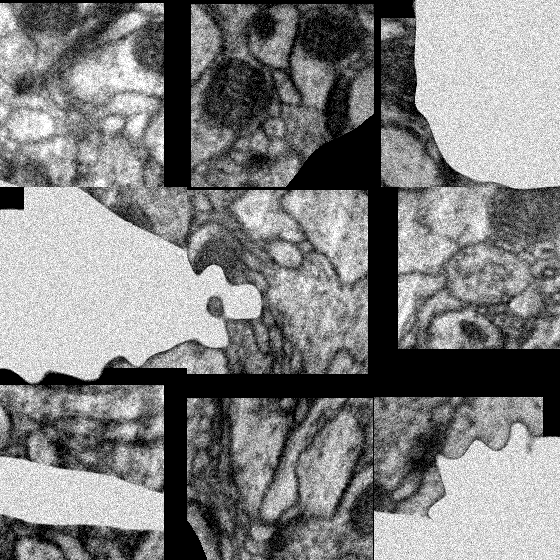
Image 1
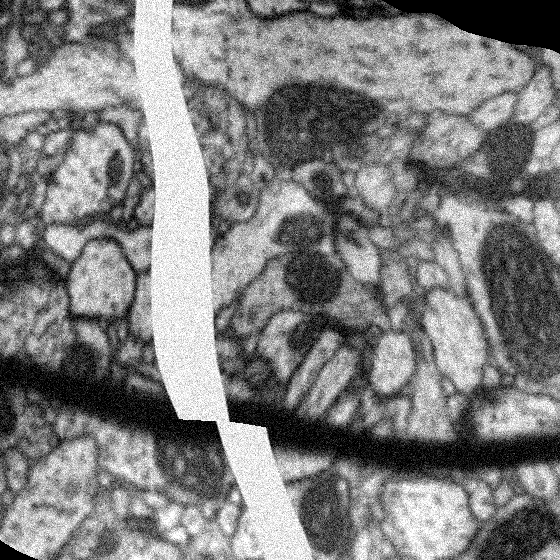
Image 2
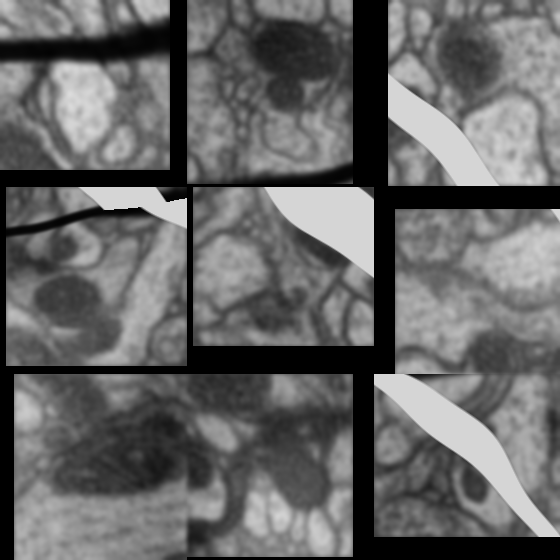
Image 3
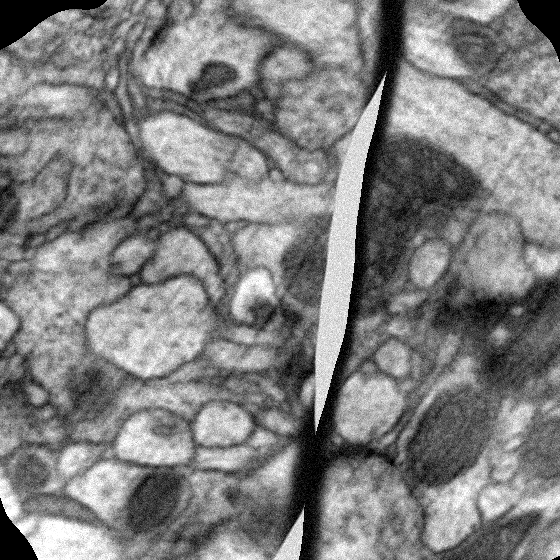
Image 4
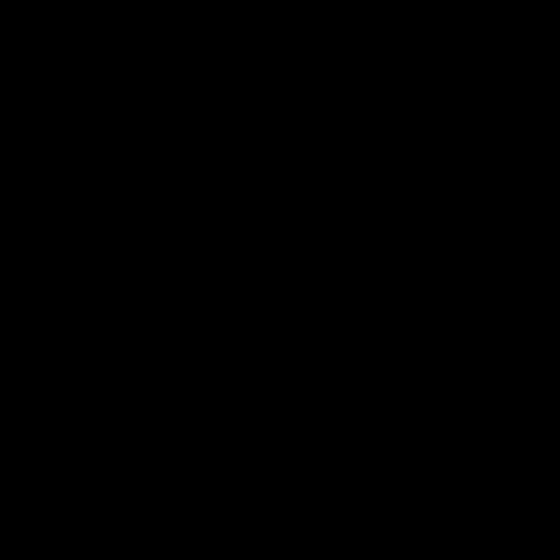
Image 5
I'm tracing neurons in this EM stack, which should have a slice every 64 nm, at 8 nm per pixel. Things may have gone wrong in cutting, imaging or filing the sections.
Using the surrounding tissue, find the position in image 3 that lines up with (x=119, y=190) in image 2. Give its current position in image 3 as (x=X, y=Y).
(x=456, y=471)

